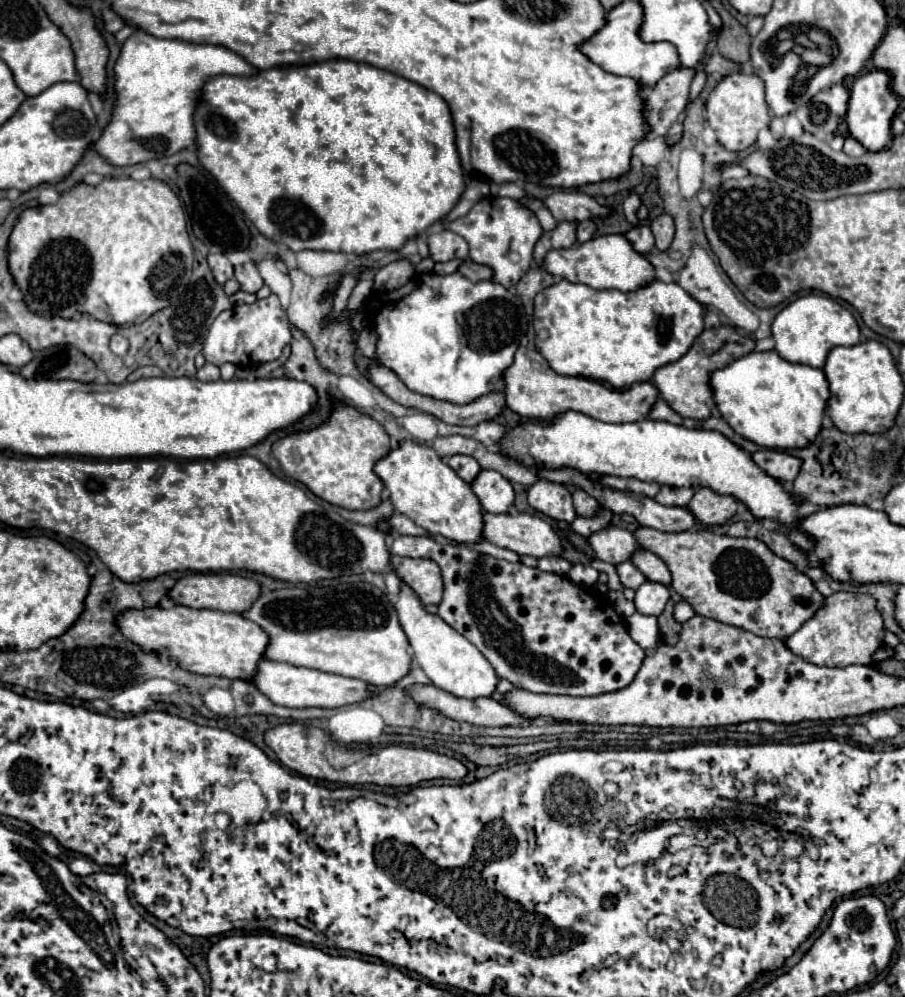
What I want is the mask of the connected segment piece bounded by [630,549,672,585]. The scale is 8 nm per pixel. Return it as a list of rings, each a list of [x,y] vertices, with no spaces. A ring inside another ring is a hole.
[[[636,549],[636,553],[632,553],[630,561],[642,571],[642,575],[648,581],[664,583],[664,585],[671,585],[672,576],[668,567],[664,565],[664,561],[660,557],[656,557],[652,551],[646,549]]]

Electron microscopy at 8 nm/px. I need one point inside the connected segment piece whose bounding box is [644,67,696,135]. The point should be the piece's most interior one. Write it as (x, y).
(668, 98)

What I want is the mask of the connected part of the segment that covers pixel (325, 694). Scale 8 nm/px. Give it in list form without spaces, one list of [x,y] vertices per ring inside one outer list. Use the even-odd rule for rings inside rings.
[[[260,661],[256,667],[256,673],[252,675],[252,685],[260,689],[272,703],[282,707],[342,707],[350,703],[360,703],[362,699],[370,697],[368,685],[360,679],[350,677],[336,677],[332,673],[306,669],[306,667],[292,667],[286,663],[272,663],[272,661]]]

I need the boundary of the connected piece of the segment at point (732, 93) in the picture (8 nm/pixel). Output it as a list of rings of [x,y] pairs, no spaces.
[[[732,73],[724,77],[716,89],[710,93],[706,101],[706,115],[708,125],[716,131],[718,143],[728,151],[746,151],[750,145],[756,143],[756,135],[760,129],[770,127],[770,109],[764,99],[764,81],[758,75],[744,75]]]

